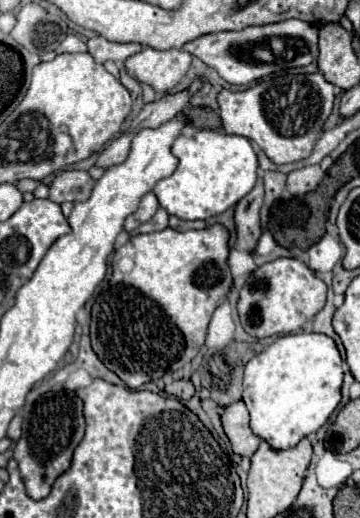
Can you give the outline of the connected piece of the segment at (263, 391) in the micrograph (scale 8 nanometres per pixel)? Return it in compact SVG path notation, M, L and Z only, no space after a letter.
M298 332L298 334L280 336L274 344L270 344L264 352L254 356L244 366L242 400L250 412L252 432L262 440L266 440L276 450L294 448L304 436L316 432L320 426L328 422L328 418L340 404L342 380L344 380L342 358L330 336L316 334L316 332Z

